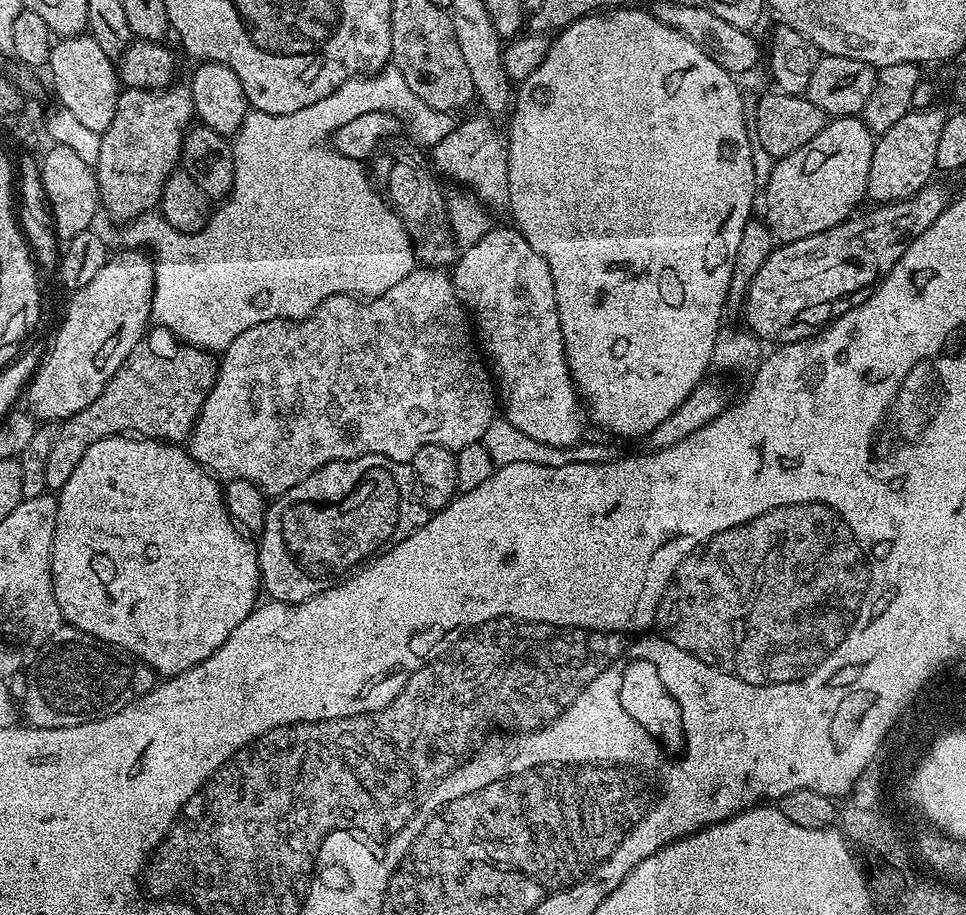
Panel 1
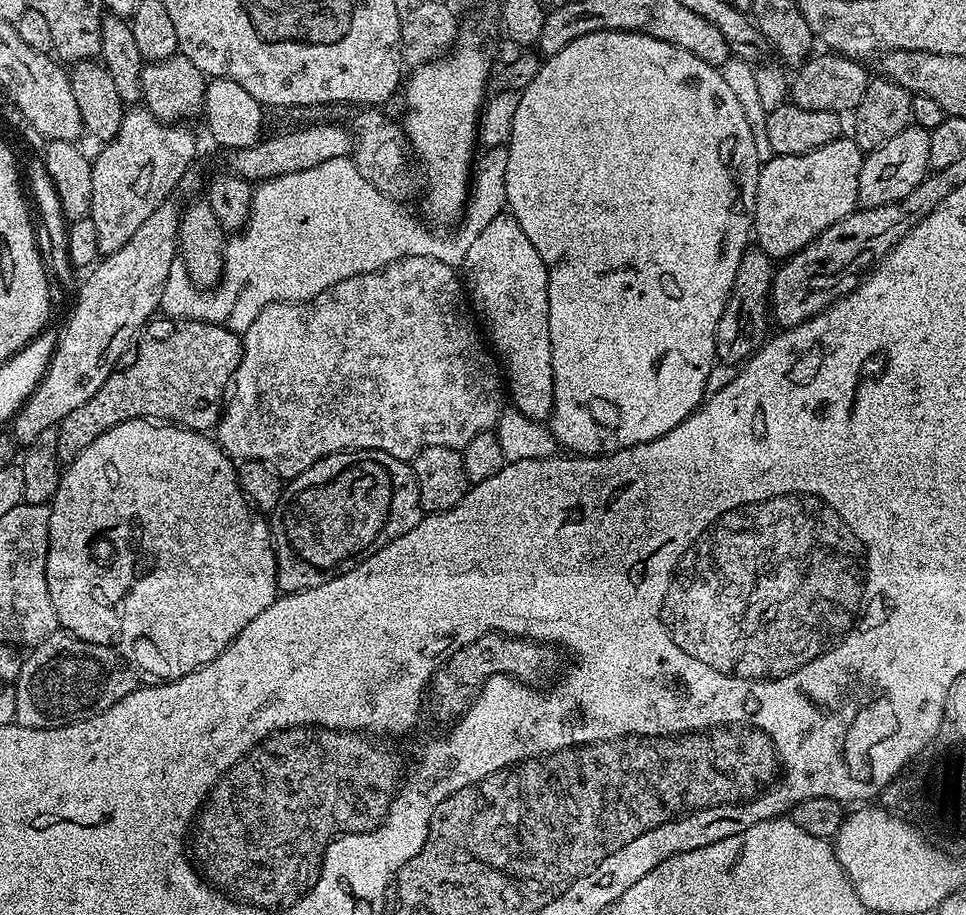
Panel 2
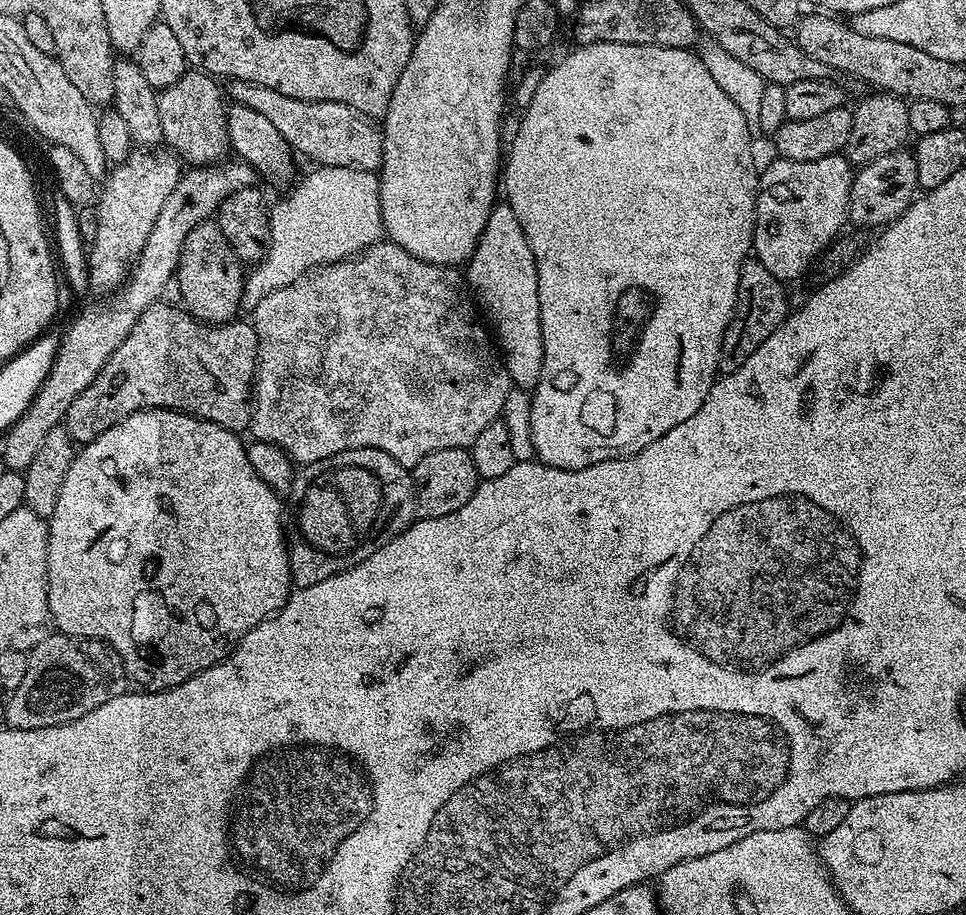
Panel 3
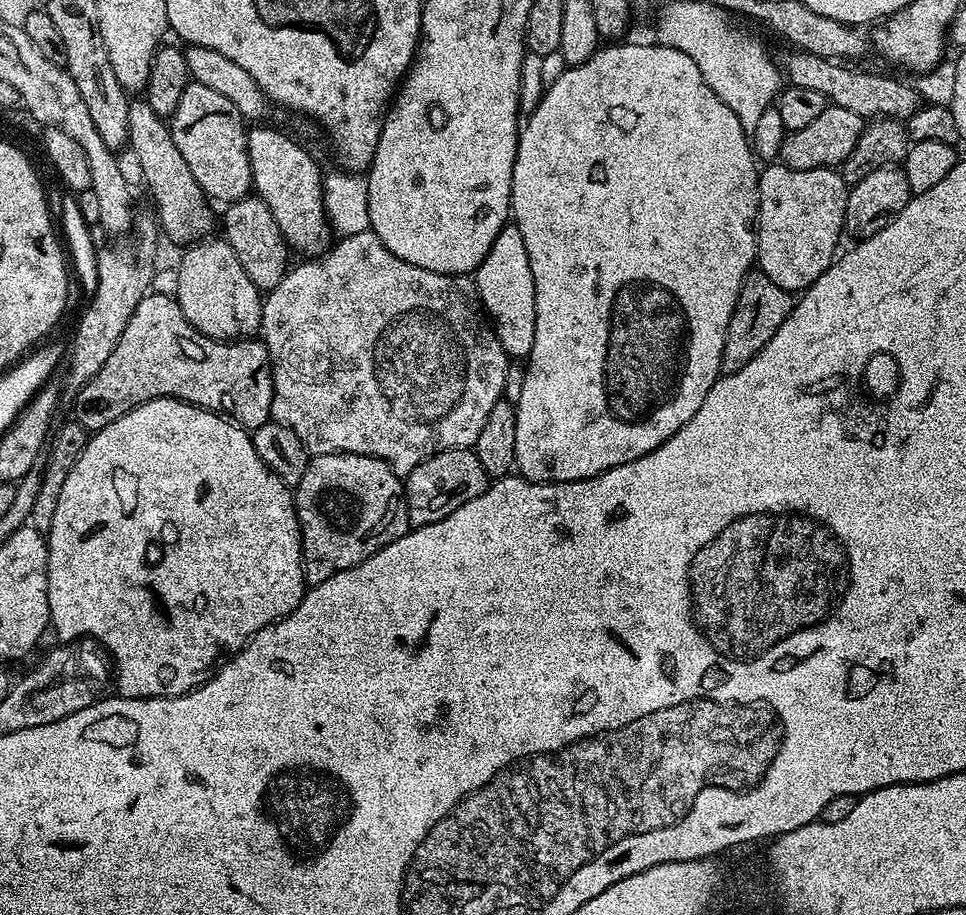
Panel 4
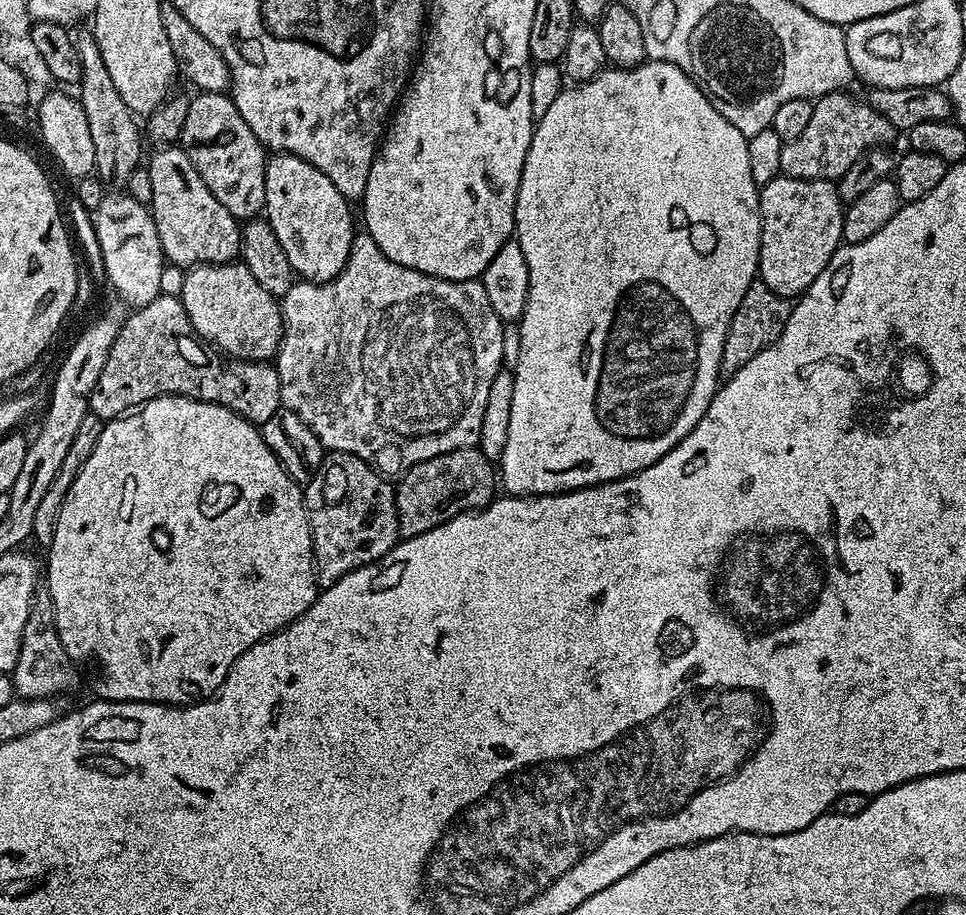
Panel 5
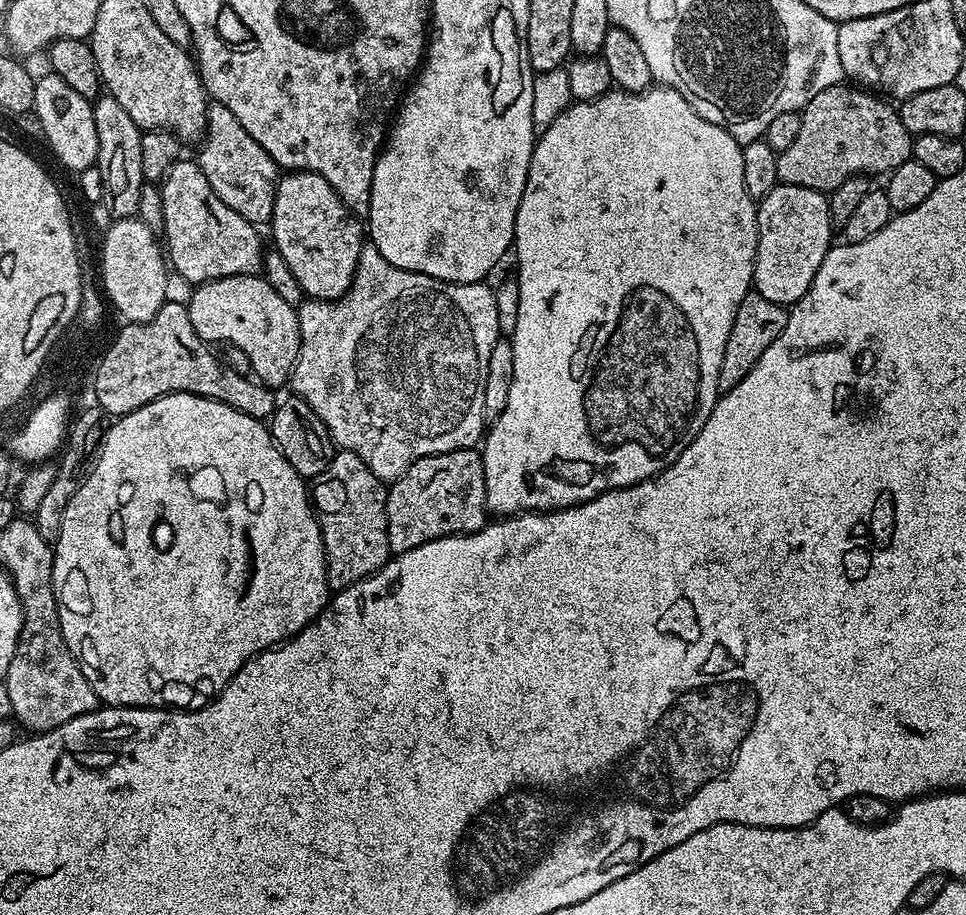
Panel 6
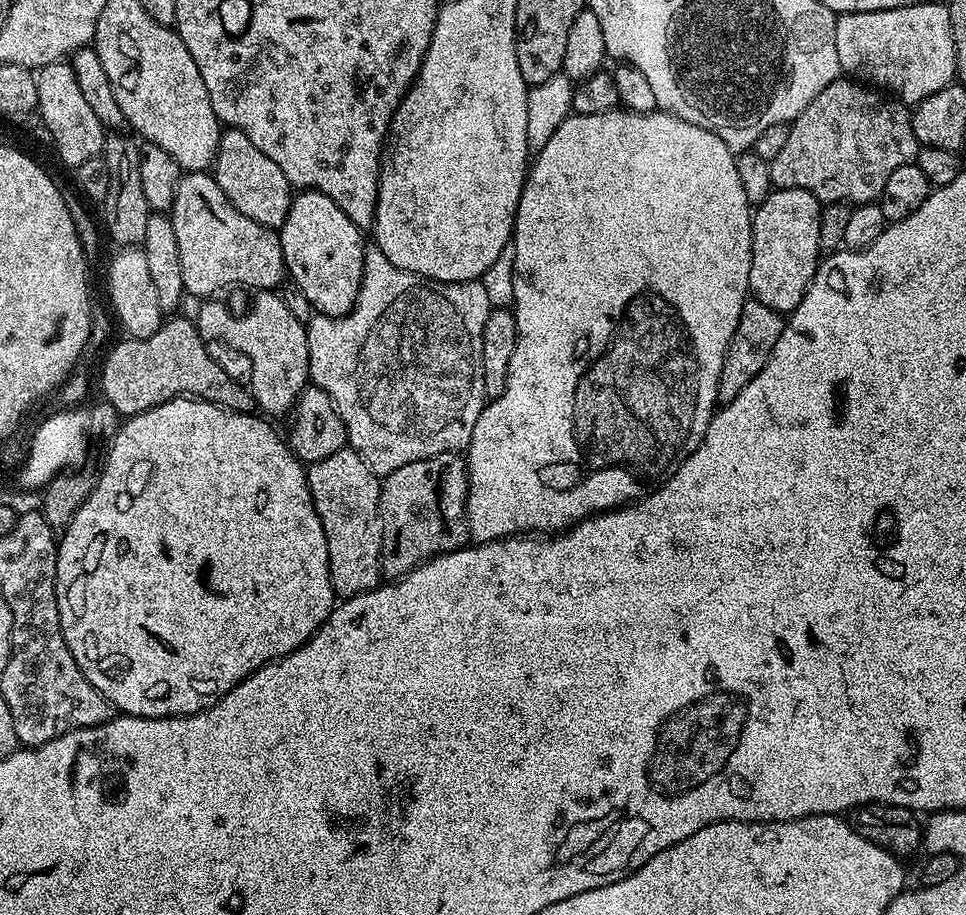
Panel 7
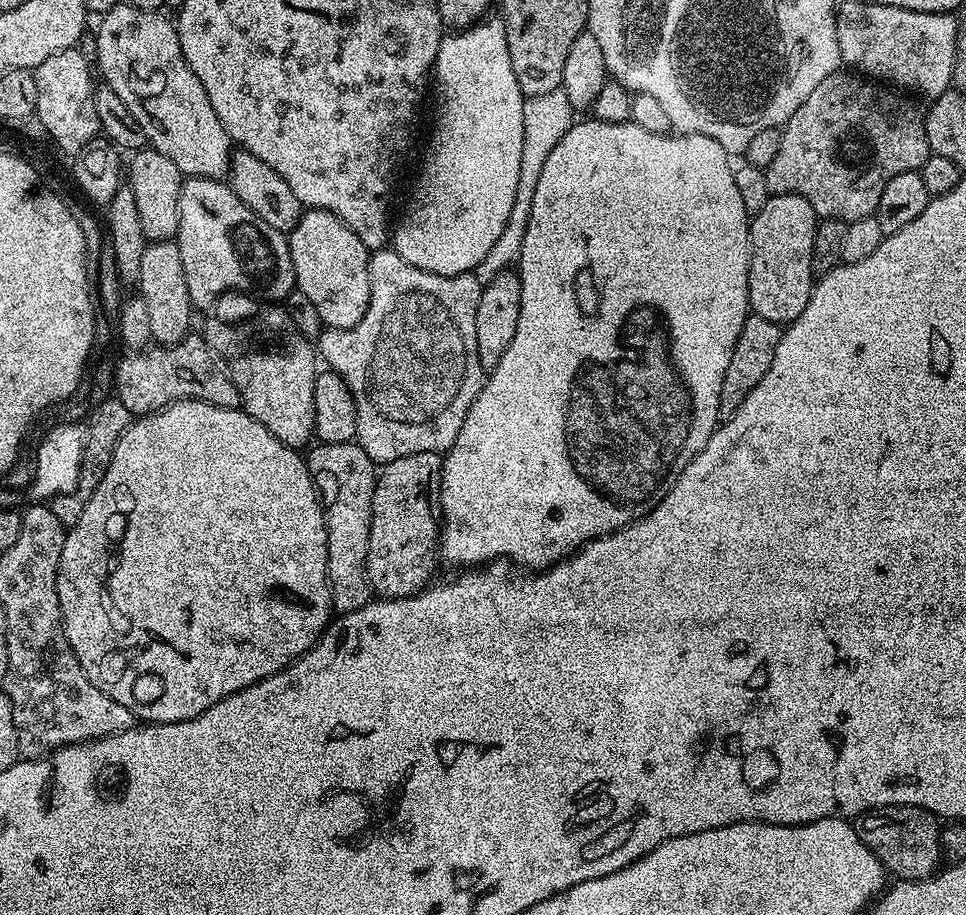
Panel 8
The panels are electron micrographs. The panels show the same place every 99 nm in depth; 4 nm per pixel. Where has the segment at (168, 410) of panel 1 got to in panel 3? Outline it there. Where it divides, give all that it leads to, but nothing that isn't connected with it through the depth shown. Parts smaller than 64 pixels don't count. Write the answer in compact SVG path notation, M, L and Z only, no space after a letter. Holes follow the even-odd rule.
M157 302L140 315L138 322L126 334L122 346L110 354L106 366L70 402L70 410L64 415L64 428L77 445L94 442L98 434L106 434L110 426L122 422L135 412L147 408L169 408L175 412L185 412L188 416L197 416L199 420L209 420L223 428L240 434L251 425L252 402L254 399L254 381L258 362L258 334L251 323L237 318L227 324L206 324L195 320L183 307L175 303Z

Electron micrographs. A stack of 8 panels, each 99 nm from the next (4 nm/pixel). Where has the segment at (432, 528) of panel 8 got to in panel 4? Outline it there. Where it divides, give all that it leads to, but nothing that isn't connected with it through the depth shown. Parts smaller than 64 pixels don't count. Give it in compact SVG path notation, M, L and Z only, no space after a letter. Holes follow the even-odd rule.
M455 448L426 458L421 464L414 466L414 470L410 470L408 476L403 477L403 482L408 523L412 528L421 528L430 522L438 522L442 518L446 518L446 514L454 514L454 510L458 510L458 506L466 506L466 502L470 502L470 498L478 498L478 494L487 490L490 478L486 474L486 470L482 470L482 462L478 462L473 449Z

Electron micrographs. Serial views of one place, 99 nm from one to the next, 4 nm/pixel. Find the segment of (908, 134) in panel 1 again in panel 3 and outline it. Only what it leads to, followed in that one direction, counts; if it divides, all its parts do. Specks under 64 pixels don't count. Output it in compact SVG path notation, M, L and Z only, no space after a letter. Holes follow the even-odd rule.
M901 150L899 152L888 153L884 157L878 158L869 164L865 164L853 175L852 185L850 186L850 202L848 203L848 224L857 224L860 228L883 229L892 223L893 220L904 215L912 201L918 195L920 183L918 182L918 166L916 157L911 151Z

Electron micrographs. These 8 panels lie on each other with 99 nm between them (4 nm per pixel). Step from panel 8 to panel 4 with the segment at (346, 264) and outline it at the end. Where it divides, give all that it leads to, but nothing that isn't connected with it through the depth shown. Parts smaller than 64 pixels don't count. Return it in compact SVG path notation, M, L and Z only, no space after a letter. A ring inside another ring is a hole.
M268 126L248 128L248 153L255 195L274 214L278 230L282 230L289 249L305 252L308 258L319 258L328 251L334 240L334 229L328 223L324 208L324 176L316 160L296 140Z

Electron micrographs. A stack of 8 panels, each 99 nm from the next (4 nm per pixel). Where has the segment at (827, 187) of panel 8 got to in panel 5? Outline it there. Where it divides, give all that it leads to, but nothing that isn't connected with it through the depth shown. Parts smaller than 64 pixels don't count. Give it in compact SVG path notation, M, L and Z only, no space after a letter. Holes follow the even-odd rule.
M847 91L828 92L813 103L810 123L798 138L787 141L781 150L781 173L803 180L836 182L857 158L877 146L884 146L894 135L891 122L867 99L855 100Z

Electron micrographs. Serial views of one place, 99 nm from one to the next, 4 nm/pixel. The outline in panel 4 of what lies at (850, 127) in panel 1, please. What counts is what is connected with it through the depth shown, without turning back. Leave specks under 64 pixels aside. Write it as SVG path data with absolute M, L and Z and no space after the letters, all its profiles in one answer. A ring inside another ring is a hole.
M772 162L758 176L756 259L759 271L793 294L803 293L832 265L840 236L845 235L849 184L835 167L794 170Z

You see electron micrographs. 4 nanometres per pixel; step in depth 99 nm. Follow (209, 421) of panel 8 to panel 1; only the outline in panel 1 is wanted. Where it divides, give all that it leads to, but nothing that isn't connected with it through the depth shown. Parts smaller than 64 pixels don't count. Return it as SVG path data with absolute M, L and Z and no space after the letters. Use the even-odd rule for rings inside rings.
M132 434L102 438L102 442L94 442L94 446L82 454L82 462L78 462L78 466L74 466L74 474L66 478L66 486L58 489L58 522L52 547L52 585L60 615L71 627L136 656L161 677L171 678L182 674L217 652L222 642L234 634L236 627L252 613L261 599L260 567L256 557L258 548L247 539L251 540L241 531L224 505L221 481L203 468L192 453L179 443L137 438Z

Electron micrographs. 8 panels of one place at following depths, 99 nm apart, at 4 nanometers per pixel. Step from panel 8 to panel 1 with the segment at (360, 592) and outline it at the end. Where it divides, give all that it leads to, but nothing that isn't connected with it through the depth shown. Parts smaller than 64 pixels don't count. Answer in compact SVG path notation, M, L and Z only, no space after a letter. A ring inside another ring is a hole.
M359 456L353 460L330 462L269 503L264 529L258 533L256 554L263 591L269 601L306 602L341 580L347 580L365 562L405 540L428 521L429 515L429 509L420 501L411 463L385 456Z

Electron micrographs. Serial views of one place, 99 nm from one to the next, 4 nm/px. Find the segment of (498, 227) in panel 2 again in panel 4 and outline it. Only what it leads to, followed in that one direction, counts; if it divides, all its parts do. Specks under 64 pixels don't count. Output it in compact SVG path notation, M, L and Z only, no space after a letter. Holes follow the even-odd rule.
M515 223L505 224L498 238L494 238L490 254L476 267L474 283L476 295L504 353L509 358L526 358L530 346L534 346L534 274L530 274L530 258L526 258L522 230L518 230Z

